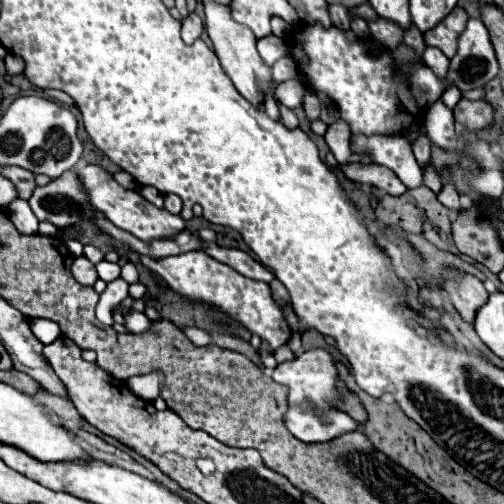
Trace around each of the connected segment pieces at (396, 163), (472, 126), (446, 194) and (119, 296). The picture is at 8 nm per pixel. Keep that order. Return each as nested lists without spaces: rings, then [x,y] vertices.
[[[350,137],[352,153],[366,153],[376,165],[392,169],[406,187],[419,187],[423,183],[423,174],[416,163],[412,145],[404,137]]]
[[[458,101],[456,109],[454,109],[454,117],[456,121],[464,123],[466,129],[470,129],[470,133],[476,133],[478,129],[486,127],[492,123],[492,107],[486,101]]]
[[[446,183],[446,185],[444,185],[444,189],[438,193],[438,201],[440,201],[442,205],[446,205],[448,209],[456,211],[456,213],[460,213],[460,211],[462,211],[460,201],[458,201],[458,193],[456,193],[456,189],[454,189],[450,183]]]
[[[122,277],[114,279],[112,283],[108,283],[108,287],[100,295],[100,301],[98,301],[98,307],[96,307],[98,321],[104,323],[104,325],[108,325],[108,327],[112,327],[114,325],[114,319],[112,319],[112,311],[110,309],[114,305],[122,303],[126,297],[128,297],[128,283]]]

